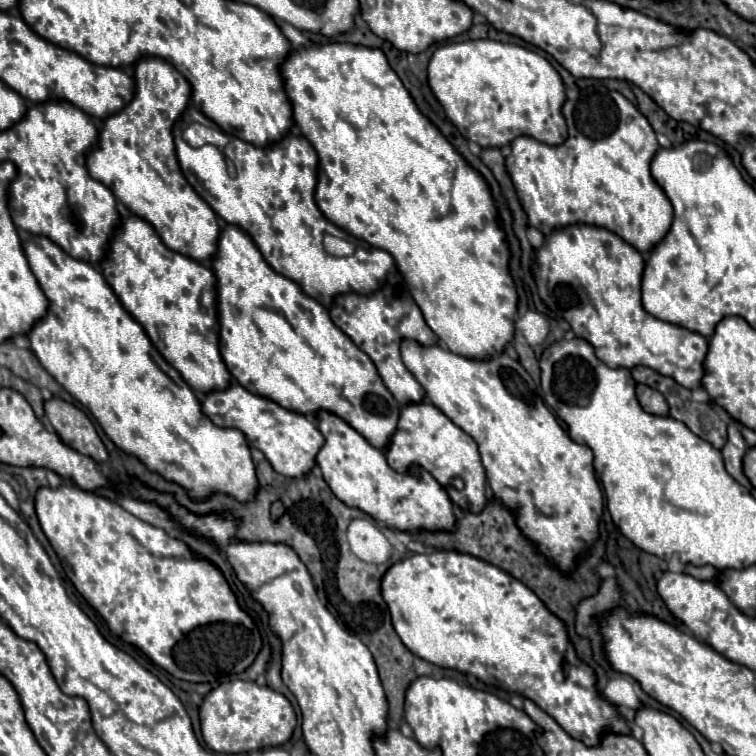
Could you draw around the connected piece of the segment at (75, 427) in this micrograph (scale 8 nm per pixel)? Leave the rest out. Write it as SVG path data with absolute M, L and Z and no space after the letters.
M50 398L44 404L46 418L50 420L54 432L70 446L76 448L76 452L90 456L98 464L108 460L108 452L90 422L90 418L76 408L74 404L62 400L62 398Z

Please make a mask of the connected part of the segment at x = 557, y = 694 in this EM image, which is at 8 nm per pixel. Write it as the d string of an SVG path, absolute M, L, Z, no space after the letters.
M456 550L412 554L386 570L380 580L380 592L388 604L394 630L398 632L404 646L416 656L442 668L474 674L484 684L496 684L512 694L534 700L570 736L584 740L588 746L598 744L600 736L608 730L630 734L626 720L618 716L616 708L598 696L596 676L592 668L578 660L572 644L568 642L564 624L546 610L544 602L530 588L520 584L520 580L502 568Z

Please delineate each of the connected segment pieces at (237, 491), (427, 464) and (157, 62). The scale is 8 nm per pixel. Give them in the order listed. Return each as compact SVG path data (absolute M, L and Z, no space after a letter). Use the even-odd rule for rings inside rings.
M30 236L22 242L22 248L34 276L38 278L40 288L50 302L46 316L36 320L26 334L32 352L36 354L40 364L84 408L90 410L90 414L102 426L104 434L124 452L144 460L148 468L160 472L166 480L174 480L184 486L194 500L206 498L212 492L226 492L240 502L254 498L256 470L244 434L236 428L220 428L200 412L196 394L186 382L182 382L178 370L174 370L166 360L162 366L160 352L148 340L144 328L122 308L98 268L84 260L72 258L46 236Z
M426 400L412 402L400 408L398 426L390 444L384 448L384 456L388 466L398 472L406 472L408 464L420 464L446 488L446 492L452 496L452 502L462 510L480 512L486 504L486 474L474 438ZM454 478L460 478L464 482L462 490L456 490L452 486Z
M144 56L134 64L134 82L136 82L134 98L120 112L102 120L98 142L86 154L88 172L94 180L100 180L106 188L110 188L114 192L114 198L122 202L122 206L126 206L132 214L140 216L142 220L148 220L168 248L184 256L192 256L194 260L200 262L212 258L220 234L218 218L212 212L212 208L208 208L208 204L204 204L204 200L200 200L194 188L184 180L172 140L172 126L182 116L190 102L190 84L172 64L154 56Z

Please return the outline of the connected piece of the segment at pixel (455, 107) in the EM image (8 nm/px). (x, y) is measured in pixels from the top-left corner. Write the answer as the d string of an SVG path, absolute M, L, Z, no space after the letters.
M468 40L468 42L452 42L440 46L430 62L428 62L428 86L434 98L440 102L448 120L458 128L458 132L480 144L482 148L502 148L508 146L516 136L532 136L546 144L562 144L568 136L566 122L560 112L562 102L566 100L564 84L560 74L552 68L552 64L522 46L502 44L496 40Z

